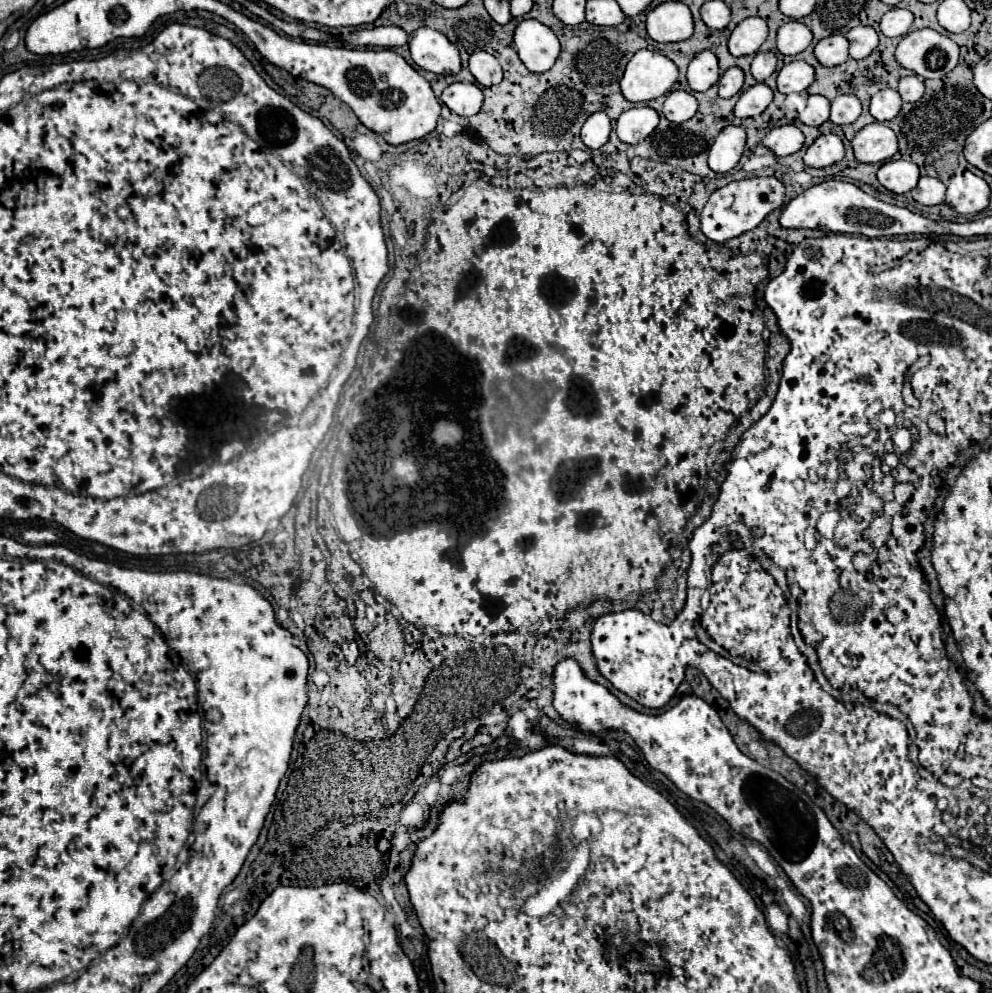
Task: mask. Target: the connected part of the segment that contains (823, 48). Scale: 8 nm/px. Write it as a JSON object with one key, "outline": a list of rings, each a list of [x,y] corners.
{"outline":[[[841,34],[823,38],[815,46],[815,56],[823,66],[839,66],[841,62],[849,60],[849,42]]]}

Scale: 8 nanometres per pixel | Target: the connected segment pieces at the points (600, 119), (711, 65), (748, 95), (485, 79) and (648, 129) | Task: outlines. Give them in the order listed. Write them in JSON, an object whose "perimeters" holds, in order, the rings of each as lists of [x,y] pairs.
{"perimeters":[[[[605,112],[591,114],[581,128],[581,140],[589,150],[599,150],[603,144],[607,144],[609,134],[611,134],[611,120]]],[[[711,50],[699,52],[687,68],[687,80],[689,80],[689,88],[695,92],[709,90],[719,80],[717,56]]],[[[755,84],[749,90],[745,90],[735,106],[737,118],[753,118],[765,112],[765,108],[773,102],[773,90],[767,84]]],[[[477,50],[469,58],[469,70],[475,76],[475,80],[481,86],[493,86],[499,84],[503,78],[503,70],[499,66],[499,60],[483,50]]],[[[635,106],[623,112],[615,124],[615,132],[621,142],[637,144],[647,138],[659,124],[659,114],[649,106]]]]}

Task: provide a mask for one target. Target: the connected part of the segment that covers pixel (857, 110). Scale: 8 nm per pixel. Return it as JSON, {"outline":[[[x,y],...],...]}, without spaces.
{"outline":[[[837,96],[831,100],[831,122],[833,124],[853,124],[861,114],[861,102],[853,96]]]}

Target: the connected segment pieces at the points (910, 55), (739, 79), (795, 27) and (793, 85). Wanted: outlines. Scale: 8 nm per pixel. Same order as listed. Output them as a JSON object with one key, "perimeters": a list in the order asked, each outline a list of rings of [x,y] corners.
{"perimeters":[[[[923,28],[901,38],[895,58],[901,66],[923,78],[943,78],[957,66],[959,46],[951,38]]],[[[729,68],[721,80],[719,80],[719,96],[721,98],[731,98],[741,92],[743,86],[743,70],[741,68]]],[[[797,20],[783,24],[777,32],[777,50],[787,56],[795,56],[803,52],[811,42],[813,42],[811,30]]],[[[795,60],[785,64],[779,70],[777,76],[777,88],[783,94],[791,94],[791,92],[803,92],[813,84],[815,78],[815,68],[803,60]]]]}

